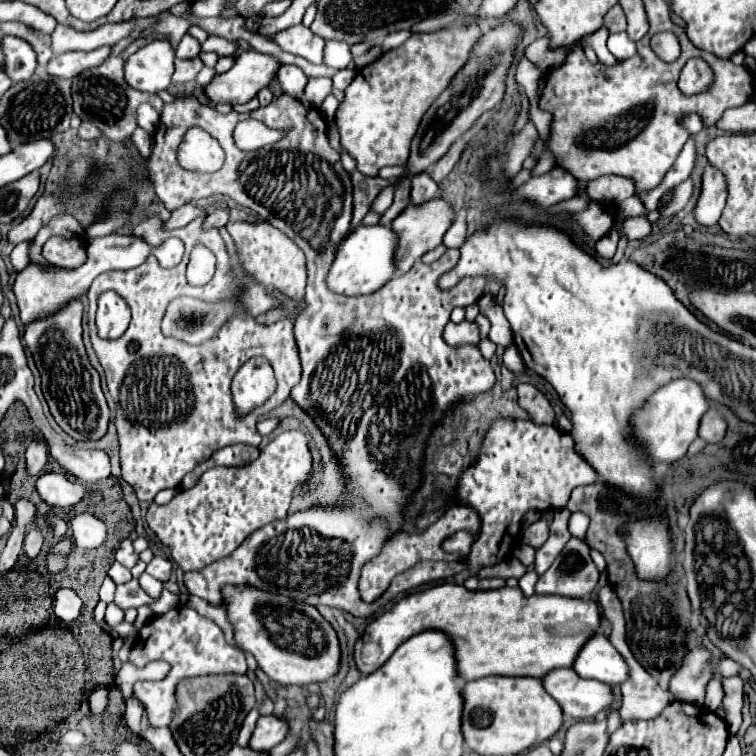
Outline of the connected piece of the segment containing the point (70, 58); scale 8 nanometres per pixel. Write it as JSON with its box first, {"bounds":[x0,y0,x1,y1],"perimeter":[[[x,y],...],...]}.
{"bounds":[46,46,112,78],"perimeter":[[[100,46],[90,52],[64,52],[56,58],[52,58],[52,62],[48,62],[46,70],[52,76],[74,78],[74,76],[82,74],[84,70],[100,66],[100,62],[104,62],[110,56],[110,52],[112,52],[112,46]]]}

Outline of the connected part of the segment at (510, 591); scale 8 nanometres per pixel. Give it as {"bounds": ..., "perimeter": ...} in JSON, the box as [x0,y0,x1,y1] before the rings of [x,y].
{"bounds":[354,584,600,680],"perimeter":[[[440,584],[416,594],[402,598],[392,610],[376,618],[368,628],[362,640],[354,646],[354,660],[360,672],[370,674],[378,670],[392,652],[406,642],[410,636],[426,630],[436,628],[450,634],[452,642],[456,642],[456,660],[462,680],[478,680],[484,676],[534,676],[544,678],[550,670],[556,668],[572,668],[578,652],[582,646],[592,638],[600,628],[600,608],[594,600],[580,600],[580,598],[556,598],[556,596],[524,596],[522,590],[504,586],[498,590],[486,592],[470,592],[458,584]]]}

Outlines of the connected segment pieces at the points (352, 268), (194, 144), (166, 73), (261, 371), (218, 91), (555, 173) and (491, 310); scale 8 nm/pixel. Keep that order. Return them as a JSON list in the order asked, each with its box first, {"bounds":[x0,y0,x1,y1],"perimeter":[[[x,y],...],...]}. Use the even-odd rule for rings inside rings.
[{"bounds":[328,224,398,296],"perimeter":[[[360,224],[340,242],[336,260],[328,274],[328,288],[344,296],[374,294],[376,290],[380,290],[380,286],[384,286],[388,280],[396,276],[398,272],[396,252],[398,252],[398,236],[392,228],[382,224],[376,226]]]},{"bounds":[178,128,224,172],"perimeter":[[[188,128],[178,146],[178,164],[192,172],[218,172],[224,164],[224,150],[202,128]]]},{"bounds":[124,38,174,92],"perimeter":[[[154,38],[136,50],[124,68],[126,82],[144,92],[168,90],[174,74],[174,48],[168,38]]]},{"bounds":[232,358,276,414],"perimeter":[[[264,358],[248,360],[232,382],[232,396],[236,402],[238,414],[246,414],[248,410],[260,406],[276,388],[276,380],[272,374],[272,366]]]},{"bounds":[206,50,282,104],"perimeter":[[[256,50],[242,52],[228,72],[218,74],[206,86],[206,94],[214,102],[244,104],[276,78],[280,66],[282,64],[270,54]]]},{"bounds":[516,166,580,208],"perimeter":[[[556,166],[550,172],[534,176],[526,184],[522,184],[516,190],[516,196],[524,196],[542,208],[548,208],[562,200],[574,198],[576,194],[580,194],[580,190],[580,182],[568,170]]]},{"bounds":[478,294,512,346],"perimeter":[[[484,294],[478,300],[478,306],[480,306],[480,312],[486,314],[488,320],[490,320],[490,324],[492,324],[490,334],[488,334],[490,340],[496,342],[498,346],[508,346],[512,342],[512,330],[508,326],[508,320],[506,320],[502,308],[496,306],[496,304],[492,304],[492,300],[490,300],[488,294]]]}]

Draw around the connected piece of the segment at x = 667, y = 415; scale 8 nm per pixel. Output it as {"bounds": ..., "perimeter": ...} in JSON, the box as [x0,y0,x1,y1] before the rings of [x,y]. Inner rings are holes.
{"bounds":[632,378,710,464],"perimeter":[[[688,378],[672,380],[660,390],[656,390],[656,394],[648,398],[648,402],[632,416],[636,442],[642,448],[648,448],[648,456],[654,464],[656,462],[670,464],[682,458],[688,446],[698,438],[700,418],[706,414],[708,408],[710,408],[710,400],[698,382]]]}

